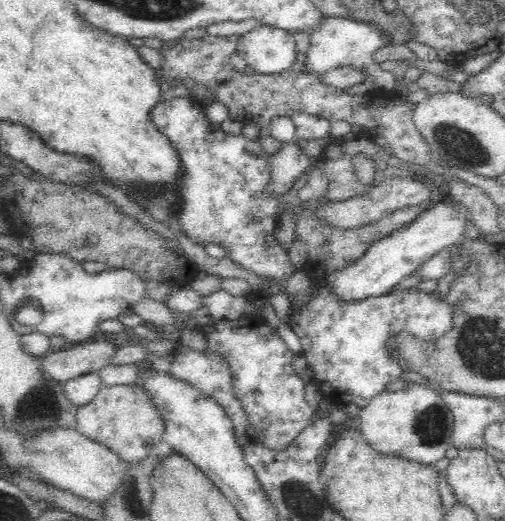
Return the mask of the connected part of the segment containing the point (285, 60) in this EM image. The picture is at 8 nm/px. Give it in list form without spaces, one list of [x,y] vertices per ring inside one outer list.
[[[257,26],[239,38],[237,54],[247,60],[257,74],[279,74],[297,62],[297,46],[291,32],[283,28]]]

